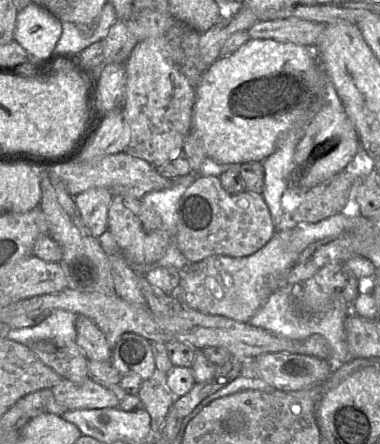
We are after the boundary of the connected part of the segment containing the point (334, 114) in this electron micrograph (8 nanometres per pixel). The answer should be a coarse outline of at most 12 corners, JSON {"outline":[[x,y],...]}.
{"outline":[[331,90],[292,157],[288,187],[344,170],[358,133]]}

